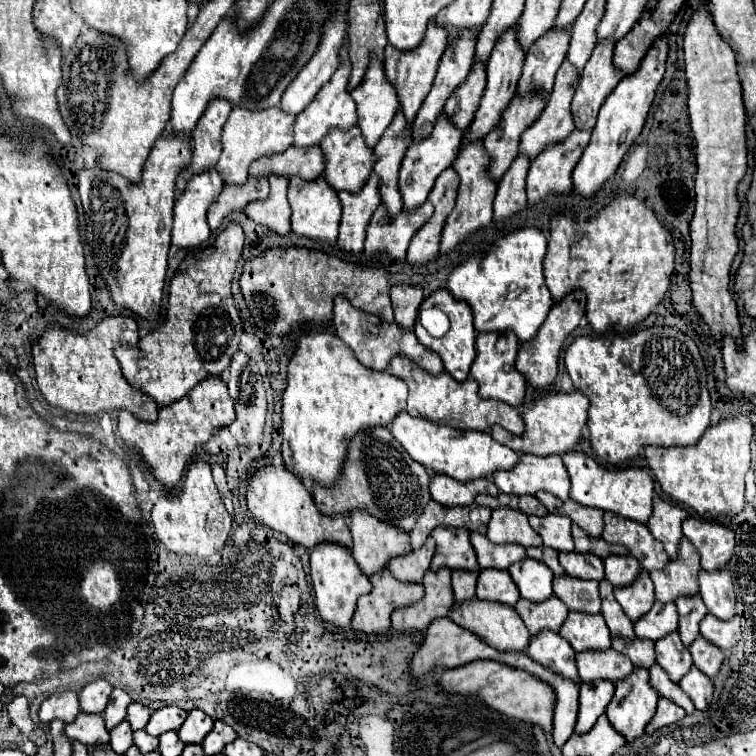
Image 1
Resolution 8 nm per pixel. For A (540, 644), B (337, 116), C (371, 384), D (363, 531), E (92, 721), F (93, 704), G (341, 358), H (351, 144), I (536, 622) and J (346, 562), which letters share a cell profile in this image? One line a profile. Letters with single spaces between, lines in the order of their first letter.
A
B
C G
D
E
F
H
I
J

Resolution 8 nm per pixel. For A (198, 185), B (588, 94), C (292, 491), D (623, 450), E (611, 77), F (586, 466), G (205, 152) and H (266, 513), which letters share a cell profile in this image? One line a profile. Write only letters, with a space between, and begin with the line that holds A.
A
B E
C H
D
F
G

